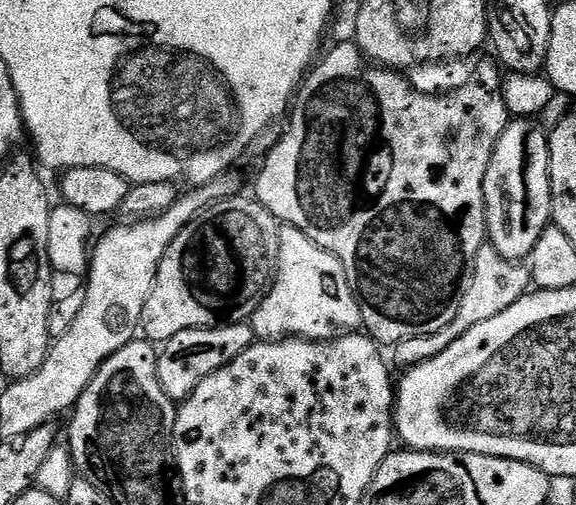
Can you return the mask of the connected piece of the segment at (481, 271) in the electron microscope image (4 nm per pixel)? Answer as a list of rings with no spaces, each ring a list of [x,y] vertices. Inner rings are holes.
[[[483,245],[481,252],[477,252],[473,280],[469,280],[465,300],[461,300],[461,308],[457,308],[457,316],[453,320],[453,324],[449,324],[445,328],[441,328],[441,332],[433,332],[429,336],[417,336],[413,340],[394,343],[393,350],[395,350],[396,360],[403,365],[403,368],[410,368],[445,352],[449,348],[449,344],[453,344],[461,336],[465,336],[465,332],[469,332],[469,328],[481,324],[481,320],[493,320],[493,316],[498,316],[499,313],[505,312],[505,308],[517,304],[517,300],[521,300],[524,294],[532,289],[532,286],[531,272],[526,265],[510,262],[508,258],[503,258],[501,252],[497,252],[494,246]]]

